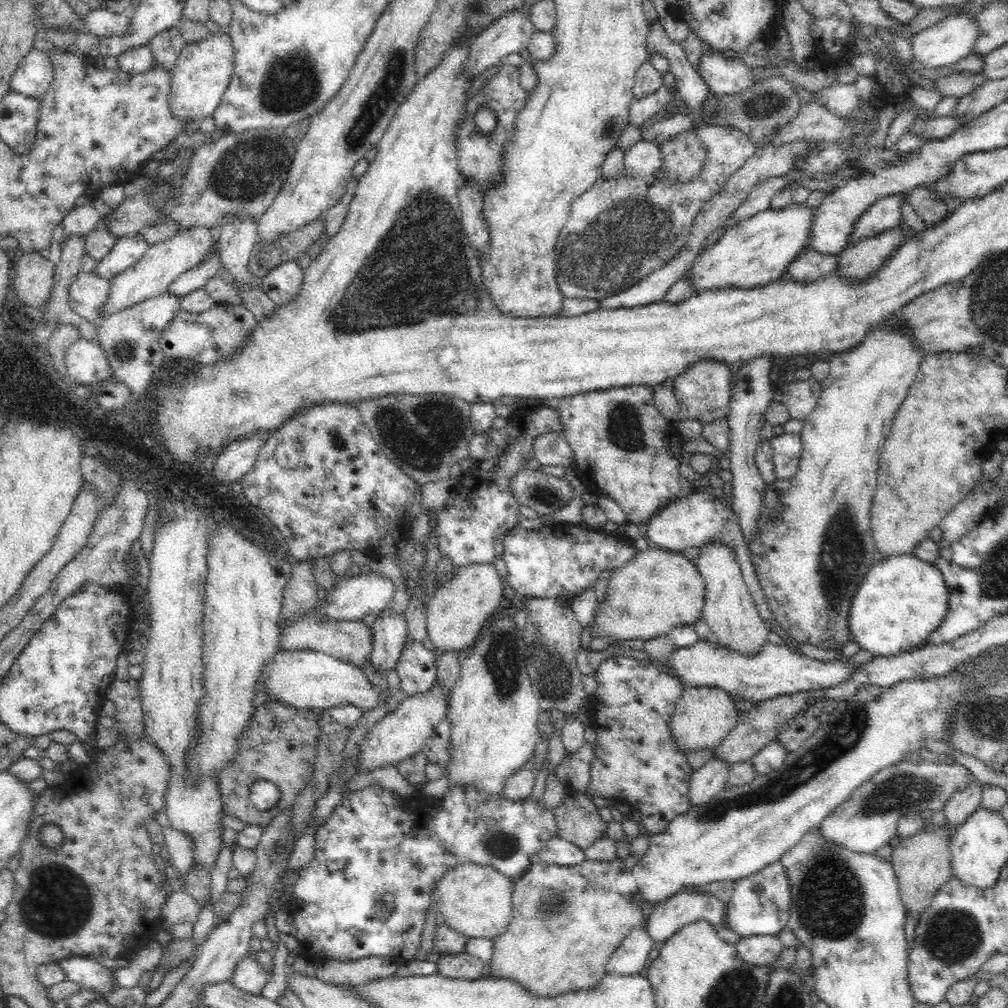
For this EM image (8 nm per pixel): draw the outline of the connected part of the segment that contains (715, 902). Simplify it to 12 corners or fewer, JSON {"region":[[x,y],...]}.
{"region":[[707,887],[678,891],[644,927],[668,941],[696,920],[724,926],[726,902]]}

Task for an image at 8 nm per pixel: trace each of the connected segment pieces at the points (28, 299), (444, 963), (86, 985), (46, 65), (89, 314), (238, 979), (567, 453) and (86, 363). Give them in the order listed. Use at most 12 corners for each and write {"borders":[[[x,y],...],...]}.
{"borders":[[[23,254],[14,267],[14,290],[26,306],[50,297],[50,260]],[[466,952],[442,955],[436,964],[440,976],[480,979],[485,964]],[[96,958],[58,963],[80,990],[108,997],[120,988],[115,970]],[[33,49],[18,64],[10,88],[40,99],[54,82],[54,63]],[[78,271],[67,286],[72,310],[100,326],[108,279]],[[246,955],[229,982],[246,995],[262,995],[270,970]],[[545,430],[532,446],[540,466],[574,466],[560,431]],[[82,337],[64,361],[75,385],[113,373],[101,345]]]}

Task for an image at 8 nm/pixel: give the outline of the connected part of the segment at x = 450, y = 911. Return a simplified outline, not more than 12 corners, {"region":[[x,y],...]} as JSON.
{"region":[[460,864],[435,888],[445,924],[469,938],[500,936],[513,881]]}

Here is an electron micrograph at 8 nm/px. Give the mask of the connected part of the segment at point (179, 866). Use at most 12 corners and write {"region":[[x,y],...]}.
{"region":[[171,827],[164,840],[183,879],[194,864],[192,837]]}

